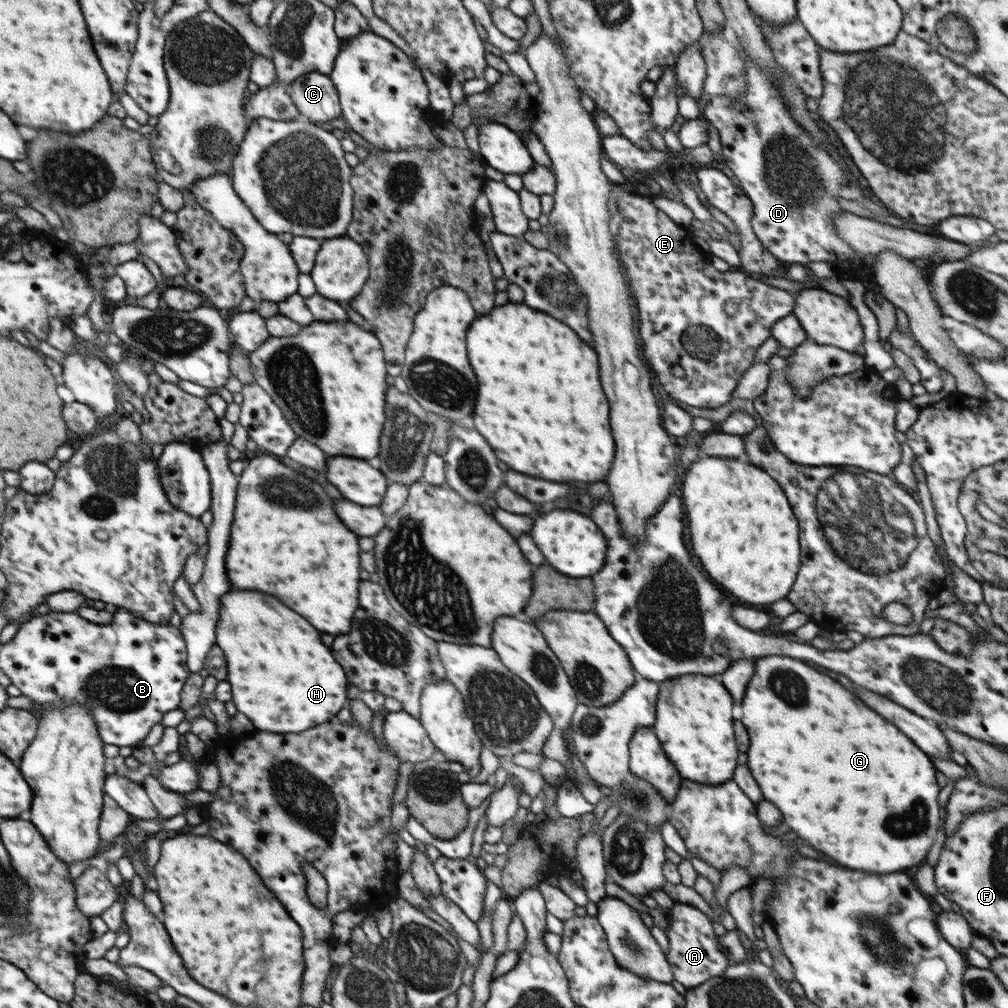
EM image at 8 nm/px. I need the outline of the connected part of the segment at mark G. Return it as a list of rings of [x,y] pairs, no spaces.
[[[766,656],[756,662],[756,672],[752,680],[748,682],[746,696],[742,702],[742,722],[748,728],[750,734],[750,750],[748,750],[748,768],[752,776],[756,778],[758,786],[764,792],[764,798],[776,804],[782,814],[784,822],[802,838],[806,840],[812,848],[824,852],[832,860],[836,860],[840,866],[852,868],[852,870],[862,870],[862,872],[878,872],[878,874],[890,874],[890,872],[900,872],[910,866],[918,866],[926,859],[926,854],[930,846],[934,844],[934,838],[940,829],[940,805],[938,804],[938,793],[941,788],[936,782],[937,768],[931,758],[928,758],[918,746],[914,746],[894,724],[878,716],[872,708],[868,708],[860,698],[856,698],[850,690],[846,690],[842,684],[834,682],[830,676],[816,672],[808,664],[790,658],[790,656]]]

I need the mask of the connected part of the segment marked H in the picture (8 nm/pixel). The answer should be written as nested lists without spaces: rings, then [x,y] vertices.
[[[231,587],[220,597],[219,619],[215,623],[215,644],[220,646],[226,658],[226,681],[232,686],[232,702],[237,712],[252,722],[257,732],[301,733],[330,721],[347,706],[350,684],[344,678],[340,664],[322,644],[320,632],[278,598]]]

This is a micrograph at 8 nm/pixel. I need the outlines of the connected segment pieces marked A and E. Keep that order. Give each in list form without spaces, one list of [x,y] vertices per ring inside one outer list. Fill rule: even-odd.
[[[678,902],[668,909],[668,914],[671,925],[666,930],[669,940],[666,960],[670,963],[673,979],[680,982],[686,989],[692,989],[715,976],[724,974],[732,962],[728,961],[726,951],[719,946],[718,936],[712,929],[711,918],[695,906]]]
[[[640,194],[624,195],[620,200],[618,200],[618,211],[624,217],[622,218],[622,223],[620,224],[620,230],[618,230],[618,235],[616,237],[618,258],[626,270],[626,276],[629,285],[629,289],[632,290],[631,296],[638,308],[638,318],[640,318],[640,342],[644,346],[645,358],[651,366],[651,370],[658,377],[659,383],[661,383],[662,388],[671,396],[674,400],[678,402],[684,402],[688,406],[696,406],[696,408],[718,408],[719,406],[724,406],[727,402],[731,401],[733,398],[734,389],[738,386],[739,380],[743,377],[743,374],[750,368],[753,364],[754,354],[760,346],[762,346],[766,340],[771,338],[772,329],[774,324],[784,318],[785,316],[793,314],[793,308],[795,307],[794,294],[777,288],[765,283],[764,280],[760,280],[755,276],[749,276],[743,271],[739,272],[718,272],[716,268],[712,266],[711,256],[708,255],[704,250],[698,248],[698,244],[694,242],[692,234],[689,230],[678,226],[676,222],[670,220],[670,218],[658,210],[654,203],[650,202],[648,197]],[[732,300],[738,304],[738,309],[733,316],[728,316],[724,311],[724,304]],[[674,365],[680,366],[685,371],[684,380],[680,377],[676,377],[672,374],[672,367]]]

